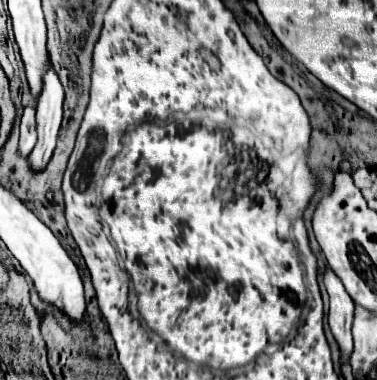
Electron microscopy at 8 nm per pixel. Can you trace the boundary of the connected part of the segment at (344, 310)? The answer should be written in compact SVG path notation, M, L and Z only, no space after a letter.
M326 264L324 268L324 286L330 296L330 312L328 312L328 324L330 330L340 346L342 358L348 358L352 352L352 336L350 336L350 326L352 326L352 312L354 312L354 302L348 298L348 292L344 290L344 284L340 278L336 278L336 272Z

